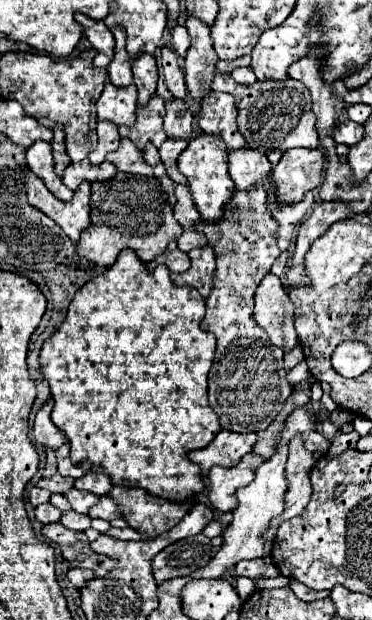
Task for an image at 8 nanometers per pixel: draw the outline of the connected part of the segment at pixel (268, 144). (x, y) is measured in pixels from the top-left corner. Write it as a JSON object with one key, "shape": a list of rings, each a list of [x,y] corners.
{"shape":[[[216,73],[216,81],[212,83],[212,89],[234,95],[236,107],[238,107],[236,121],[242,137],[246,139],[246,147],[262,153],[270,153],[270,151],[284,153],[294,147],[306,147],[306,149],[318,147],[318,135],[314,129],[316,117],[312,115],[312,101],[310,101],[308,89],[300,81],[286,79],[284,83],[256,81],[254,85],[240,85],[230,75]]]}

